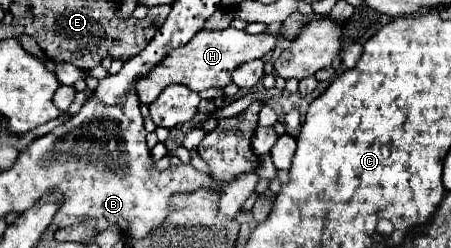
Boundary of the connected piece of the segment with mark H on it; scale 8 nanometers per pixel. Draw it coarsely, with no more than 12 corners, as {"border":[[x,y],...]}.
{"border":[[207,31],[135,83],[149,105],[173,83],[225,87],[281,35]]}

